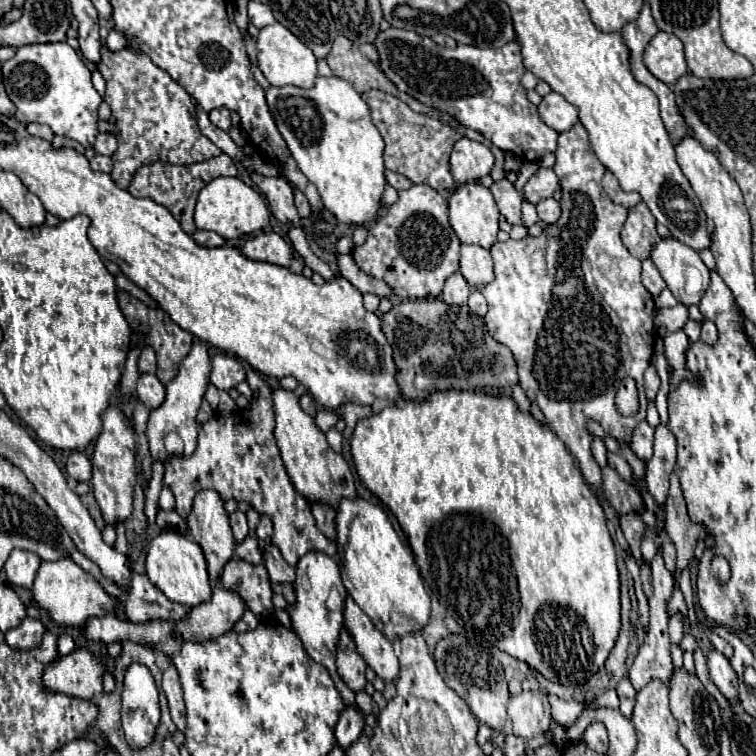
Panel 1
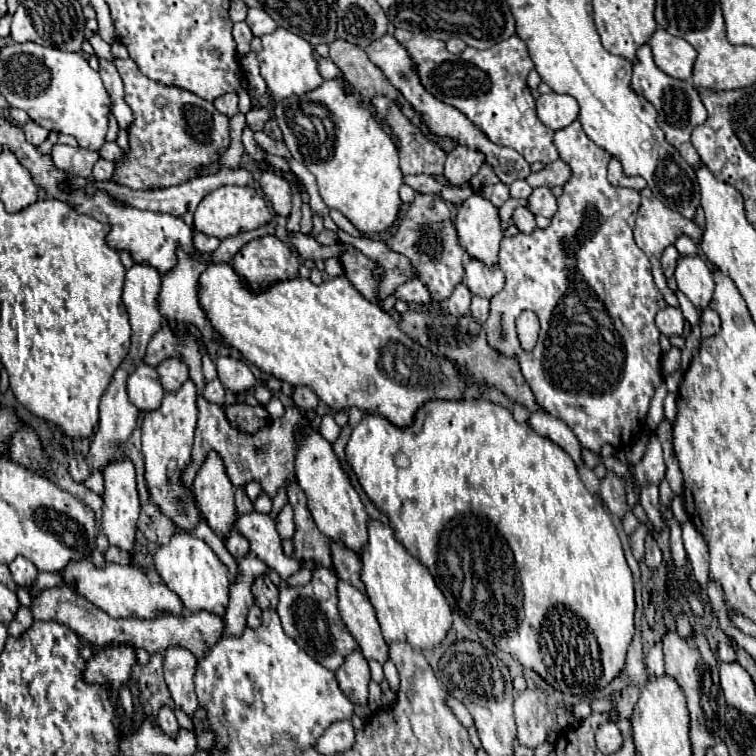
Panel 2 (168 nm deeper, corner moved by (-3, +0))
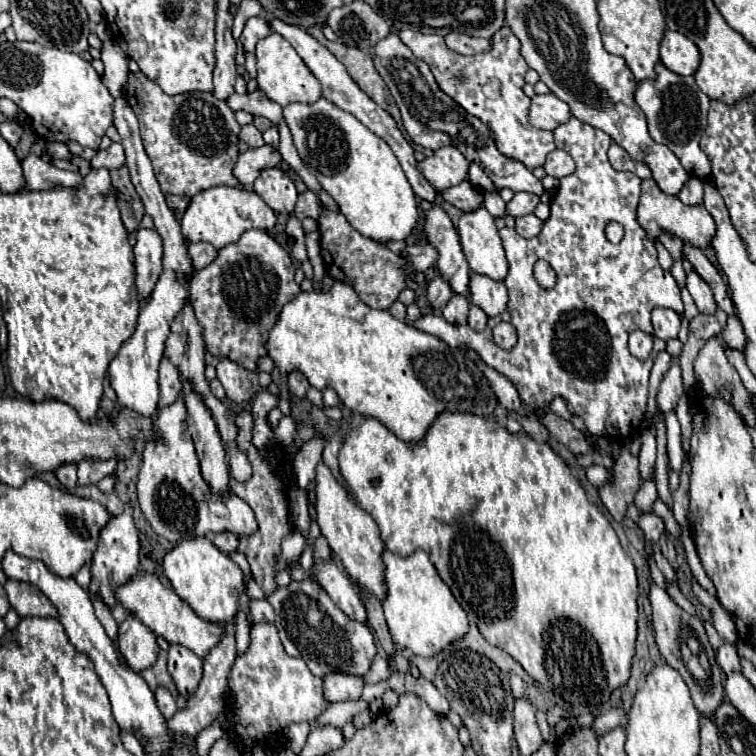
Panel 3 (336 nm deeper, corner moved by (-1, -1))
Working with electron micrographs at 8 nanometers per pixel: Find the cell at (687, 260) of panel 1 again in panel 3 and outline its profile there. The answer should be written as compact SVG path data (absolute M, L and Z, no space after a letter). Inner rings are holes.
M689 272L687 274L687 288L689 288L699 312L715 314L717 304L715 304L715 298L713 298L713 292L711 292L709 284L697 272Z

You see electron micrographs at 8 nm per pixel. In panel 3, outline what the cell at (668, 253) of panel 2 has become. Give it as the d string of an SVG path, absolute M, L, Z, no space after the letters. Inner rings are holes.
M665 232L665 234L661 234L661 238L659 238L661 242L663 242L663 246L671 252L671 256L673 256L673 260L677 260L677 258L683 258L683 252L681 252L681 248L683 248L683 242L675 236L675 234L669 234L669 232Z

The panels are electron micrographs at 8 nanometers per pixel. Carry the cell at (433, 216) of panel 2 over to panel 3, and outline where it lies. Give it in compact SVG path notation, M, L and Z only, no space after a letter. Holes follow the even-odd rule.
M437 272L437 276L431 280L431 284L429 284L429 288L427 288L427 294L425 294L425 300L427 300L427 304L435 310L435 312L439 312L447 302L449 302L449 298L451 298L451 286L443 280L443 276Z

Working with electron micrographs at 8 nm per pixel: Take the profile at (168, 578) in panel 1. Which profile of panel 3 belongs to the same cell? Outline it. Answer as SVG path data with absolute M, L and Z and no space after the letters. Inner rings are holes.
M193 538L179 542L171 552L165 554L163 570L175 588L175 592L193 608L199 618L209 622L233 622L239 610L239 594L245 590L243 570L213 542L207 538Z

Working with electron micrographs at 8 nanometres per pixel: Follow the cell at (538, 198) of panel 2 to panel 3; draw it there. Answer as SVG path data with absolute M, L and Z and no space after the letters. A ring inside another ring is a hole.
M517 192L517 194L507 202L507 214L513 216L513 218L519 218L519 216L531 214L537 204L539 204L539 196L527 194L527 192Z

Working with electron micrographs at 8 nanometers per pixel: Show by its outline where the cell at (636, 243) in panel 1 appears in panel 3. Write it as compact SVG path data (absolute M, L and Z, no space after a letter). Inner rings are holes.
M653 178L649 180L643 180L641 182L641 200L639 200L639 208L637 208L637 220L639 224L645 228L647 236L651 240L659 238L659 234L663 230L669 230L673 232L675 236L679 236L681 240L685 242L691 242L693 246L699 246L699 248L707 248L713 234L715 234L715 222L713 222L713 216L705 210L703 204L695 204L695 206L687 206L683 204L677 196L671 196L671 194L665 194L657 182L653 182Z

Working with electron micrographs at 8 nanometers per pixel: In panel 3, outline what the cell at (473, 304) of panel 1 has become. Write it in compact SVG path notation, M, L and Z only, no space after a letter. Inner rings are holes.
M473 304L469 306L469 326L477 332L485 330L485 326L487 326L487 314L481 308L473 306Z

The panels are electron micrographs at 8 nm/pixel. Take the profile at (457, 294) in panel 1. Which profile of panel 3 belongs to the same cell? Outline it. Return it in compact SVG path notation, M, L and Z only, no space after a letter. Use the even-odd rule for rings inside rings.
M453 294L447 306L441 310L441 316L451 324L467 324L467 310L469 310L469 300L465 296Z

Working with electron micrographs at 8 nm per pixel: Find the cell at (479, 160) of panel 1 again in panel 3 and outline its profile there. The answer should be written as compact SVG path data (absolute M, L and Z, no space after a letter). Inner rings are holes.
M455 146L439 148L425 160L417 162L417 170L421 170L425 180L437 192L443 192L443 190L463 182L467 176L467 168L469 166L467 166L465 156Z

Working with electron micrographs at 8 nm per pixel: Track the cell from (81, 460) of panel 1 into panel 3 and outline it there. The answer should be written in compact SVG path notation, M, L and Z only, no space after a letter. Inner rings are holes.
M63 464L55 470L57 480L65 486L65 488L75 488L77 484L77 464Z

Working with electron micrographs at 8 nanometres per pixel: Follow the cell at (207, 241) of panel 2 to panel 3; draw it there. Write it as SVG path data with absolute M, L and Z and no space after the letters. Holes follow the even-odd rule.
M191 242L187 250L189 250L189 260L193 262L195 270L201 270L201 268L209 266L217 256L217 250L207 242L199 242L199 244Z

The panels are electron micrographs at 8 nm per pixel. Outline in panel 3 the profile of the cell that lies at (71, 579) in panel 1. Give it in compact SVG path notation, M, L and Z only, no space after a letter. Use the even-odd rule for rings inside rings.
M141 574L135 576L133 580L129 580L127 584L117 588L117 600L131 612L135 614L147 628L151 628L157 636L163 636L165 640L169 640L171 644L183 644L189 650L193 650L199 658L205 658L215 646L217 642L223 638L225 634L225 626L221 624L213 624L207 622L203 618L199 618L191 606L187 602L183 602L173 588L161 584L161 580L153 574Z

